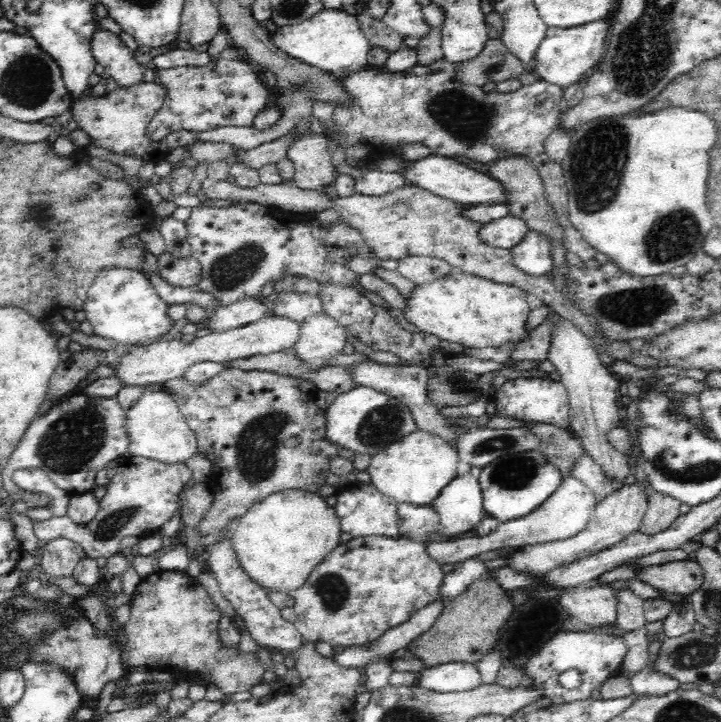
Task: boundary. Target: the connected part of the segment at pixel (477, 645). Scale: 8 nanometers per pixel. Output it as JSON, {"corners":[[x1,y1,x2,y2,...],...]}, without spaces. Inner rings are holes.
{"corners":[[494,573,481,574,468,588,450,600,437,616,436,622,409,644,407,652,422,660,425,668,447,664,449,661,475,664,493,649,500,628,510,618,515,605,510,592,500,584]]}

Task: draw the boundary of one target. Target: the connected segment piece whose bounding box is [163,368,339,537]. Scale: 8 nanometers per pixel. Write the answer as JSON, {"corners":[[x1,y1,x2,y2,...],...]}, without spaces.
{"corners":[[224,368,197,385,184,375,176,377,165,381,163,390,176,401,181,416,197,438,198,451,212,462,207,482,214,492,214,500,194,530,200,537,225,531,233,519,242,518,251,506,271,494,288,489,317,492,330,474,330,462,339,456,339,447,327,439,327,410,318,408,314,400,304,396,299,380,290,375]]}

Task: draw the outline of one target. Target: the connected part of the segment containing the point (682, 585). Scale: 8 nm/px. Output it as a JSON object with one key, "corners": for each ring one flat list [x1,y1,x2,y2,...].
{"corners":[[674,560,642,567,636,574,639,581,672,594,692,595,703,583,704,571,696,560]]}

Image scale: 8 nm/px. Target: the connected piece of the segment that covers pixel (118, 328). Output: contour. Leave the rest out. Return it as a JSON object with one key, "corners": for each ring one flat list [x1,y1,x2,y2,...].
{"corners":[[103,268,87,292,83,310,93,326,96,336,112,338,122,347,134,346,146,340,158,340,172,330,172,320,168,318,168,304,160,298,154,285,146,280,142,270,129,268]]}

